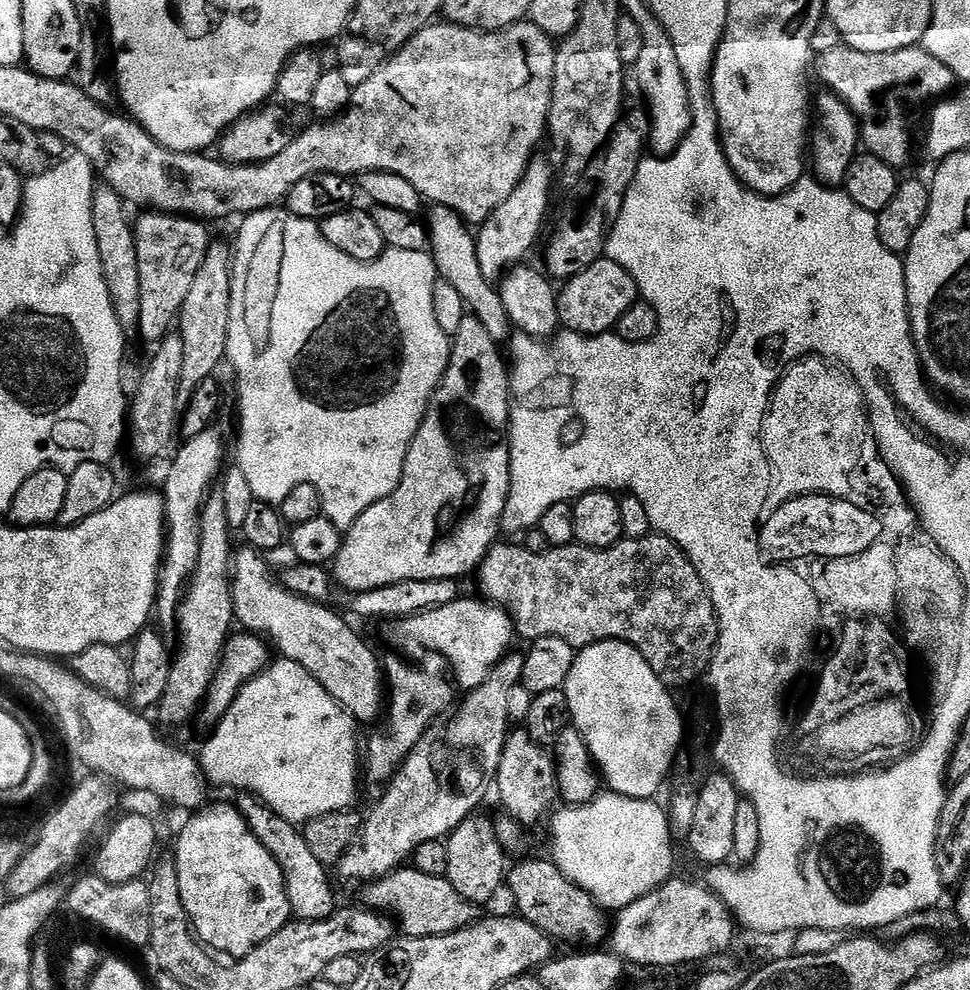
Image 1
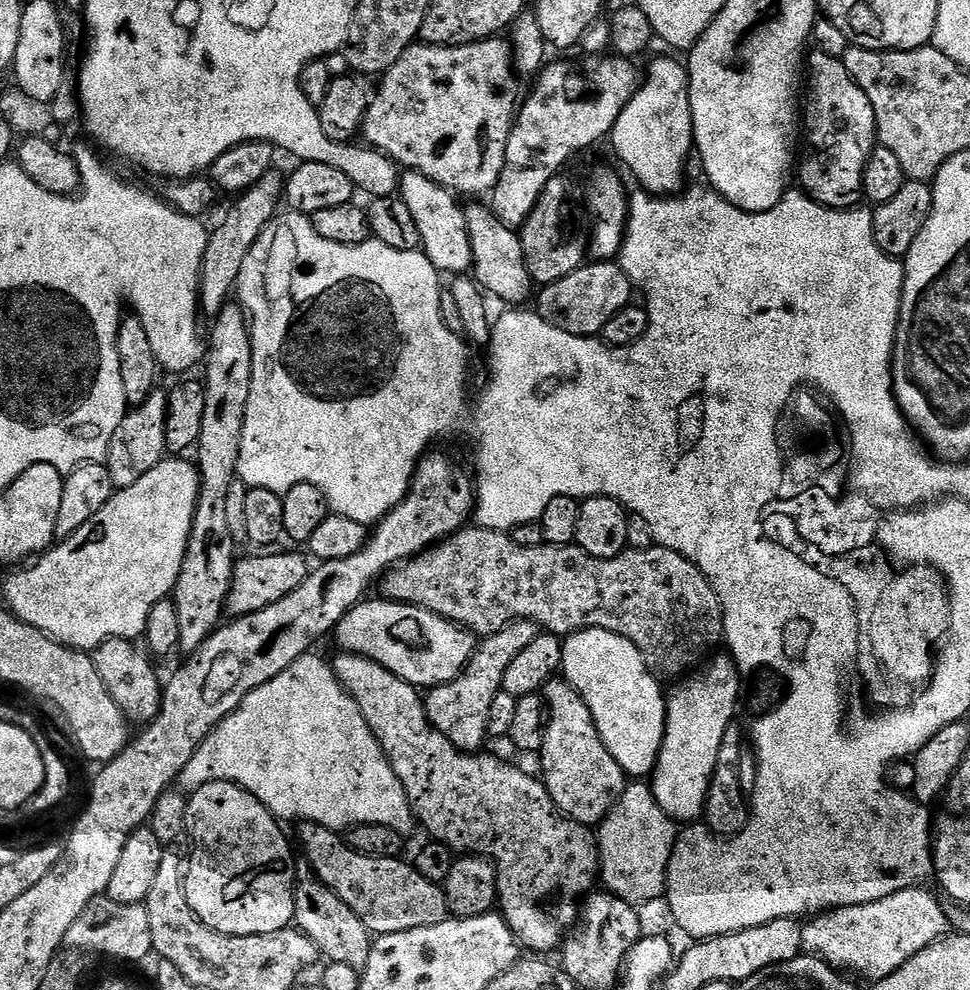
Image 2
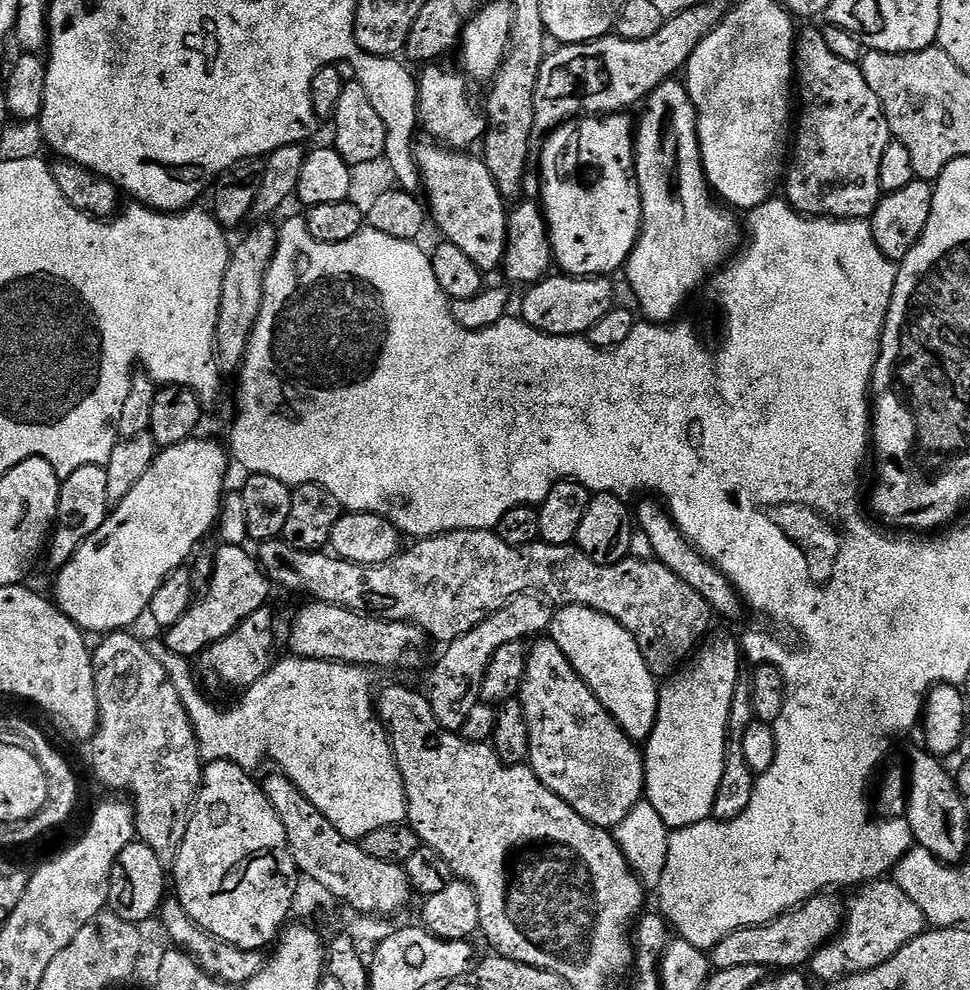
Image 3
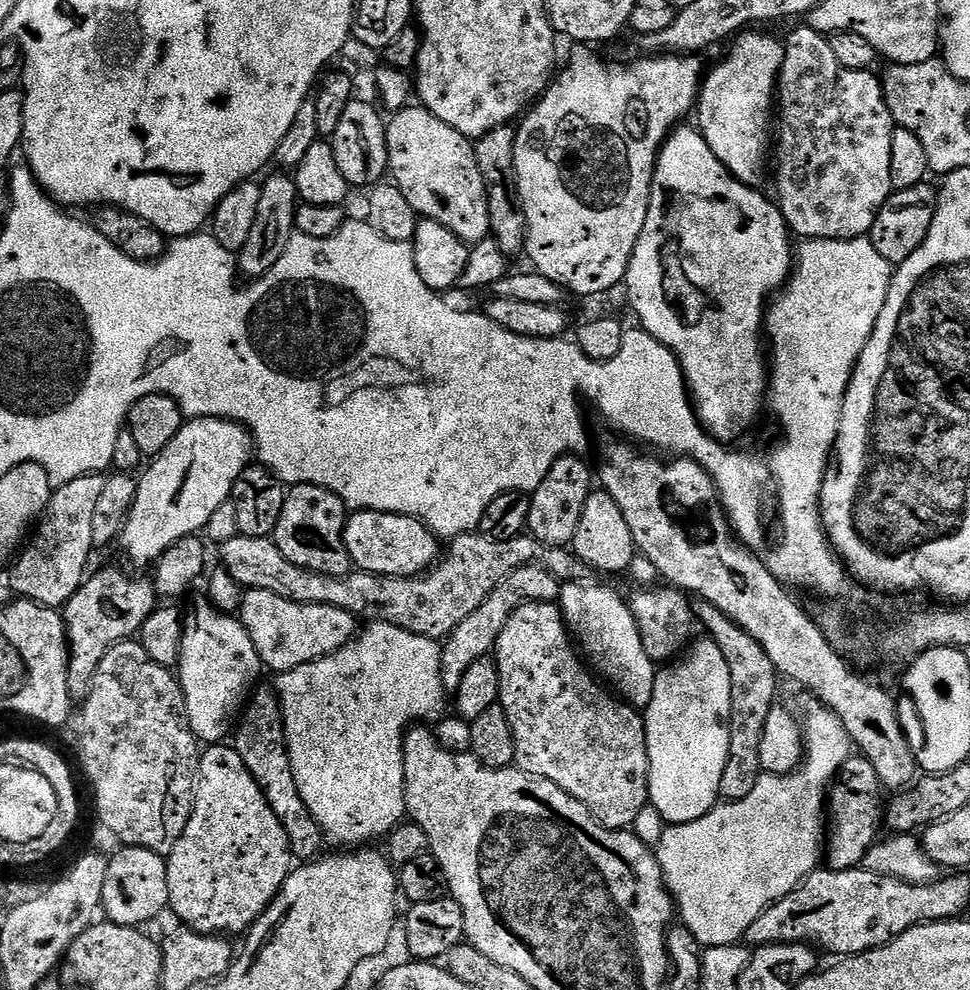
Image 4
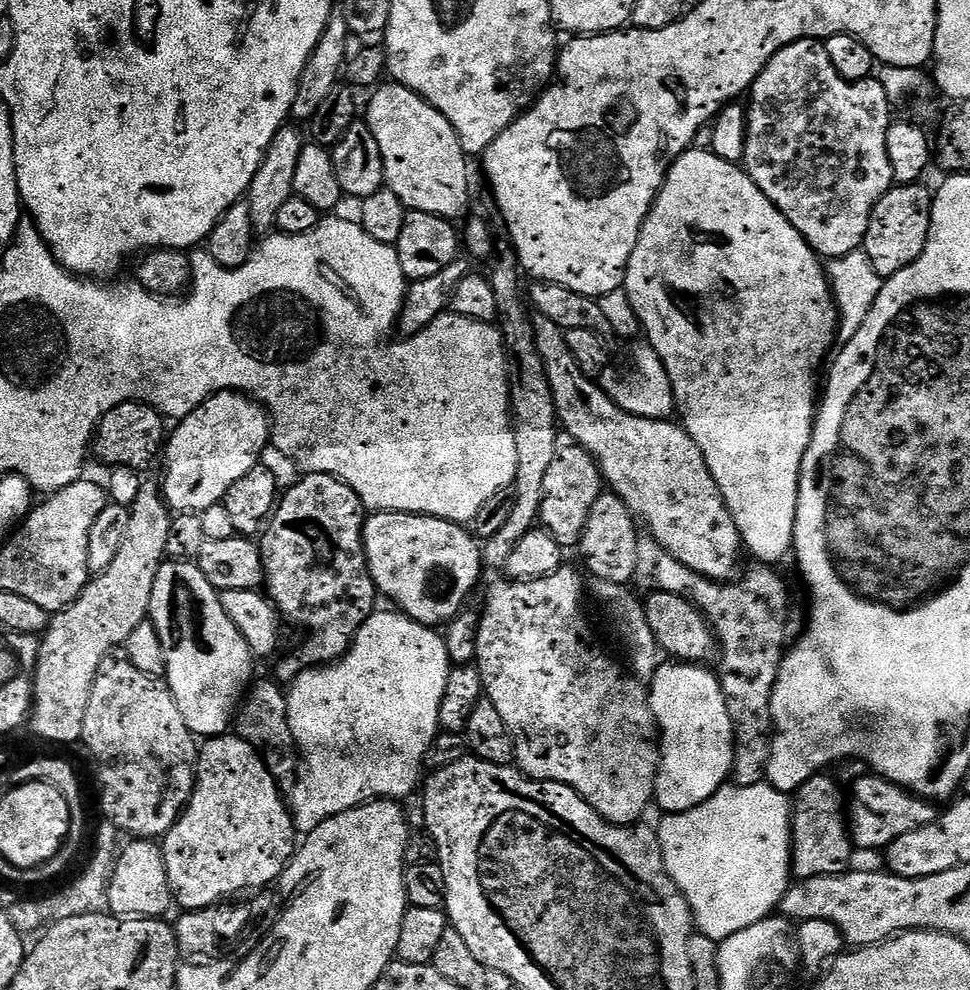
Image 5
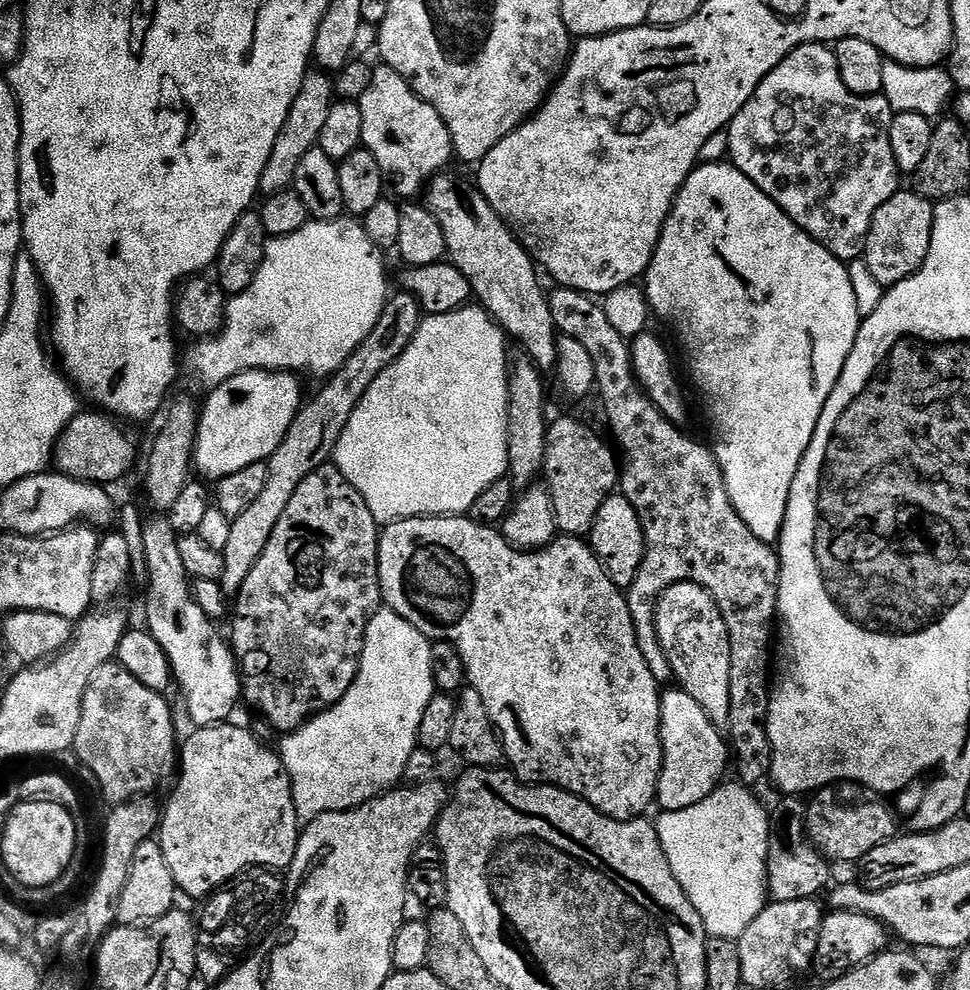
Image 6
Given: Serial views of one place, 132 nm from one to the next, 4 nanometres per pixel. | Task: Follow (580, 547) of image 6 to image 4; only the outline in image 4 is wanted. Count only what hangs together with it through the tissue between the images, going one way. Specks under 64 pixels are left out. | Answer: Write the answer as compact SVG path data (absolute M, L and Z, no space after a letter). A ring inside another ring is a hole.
M353 511L344 526L344 541L353 565L375 576L419 576L437 563L442 552L436 533L421 520L393 512ZM555 603L523 604L498 638L494 655L500 668L500 704L506 710L506 718L510 718L510 730L514 730L515 767L566 790L566 794L587 806L592 817L604 828L628 830L635 825L642 809L650 804L650 758L644 718L631 704L613 695L589 671L578 652L576 657L575 651L564 613Z

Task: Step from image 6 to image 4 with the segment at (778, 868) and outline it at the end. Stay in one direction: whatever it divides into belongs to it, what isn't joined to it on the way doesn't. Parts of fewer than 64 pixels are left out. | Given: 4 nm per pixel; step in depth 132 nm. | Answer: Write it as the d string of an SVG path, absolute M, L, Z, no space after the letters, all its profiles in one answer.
M859 754L849 756L846 763L840 768L840 773L836 776L835 783L831 785L830 795L826 801L826 864L834 872L859 868L863 865L866 854L877 843L882 832L882 825L886 820L886 800L882 795L880 779L874 766L866 762L866 758Z

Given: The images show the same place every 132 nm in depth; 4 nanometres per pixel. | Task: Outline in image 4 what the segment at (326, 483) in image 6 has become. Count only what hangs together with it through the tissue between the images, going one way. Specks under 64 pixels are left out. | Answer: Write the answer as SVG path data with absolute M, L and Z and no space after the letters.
M293 484L287 489L274 533L278 550L299 568L327 576L346 576L354 568L344 541L344 526L349 515L344 499L330 489L313 484Z

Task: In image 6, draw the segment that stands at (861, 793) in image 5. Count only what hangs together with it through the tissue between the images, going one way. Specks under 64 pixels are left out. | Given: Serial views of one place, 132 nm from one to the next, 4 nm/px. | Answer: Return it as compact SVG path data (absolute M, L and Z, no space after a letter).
M832 786L819 789L814 796L816 801L811 801L808 810L808 838L829 861L840 861L844 866L859 862L874 850L874 846L882 846L901 835L900 820L890 805L880 801L883 799L872 798L876 800L851 808L836 797L836 790Z

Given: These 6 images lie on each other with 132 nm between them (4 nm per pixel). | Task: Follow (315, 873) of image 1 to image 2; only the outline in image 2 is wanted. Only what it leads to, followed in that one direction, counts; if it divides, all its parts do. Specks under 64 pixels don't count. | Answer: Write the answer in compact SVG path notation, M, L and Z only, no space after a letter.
M306 862L296 865L296 885L294 886L294 921L295 927L314 942L317 953L328 962L344 962L357 970L363 970L368 965L372 949L373 933L367 926L314 874L314 870Z

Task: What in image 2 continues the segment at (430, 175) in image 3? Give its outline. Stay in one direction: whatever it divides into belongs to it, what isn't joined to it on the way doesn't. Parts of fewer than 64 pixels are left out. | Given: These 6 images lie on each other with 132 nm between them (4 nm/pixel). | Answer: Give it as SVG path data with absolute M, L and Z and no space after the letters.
M472 202L464 208L466 226L469 228L469 242L473 248L473 265L474 265L474 279L481 289L489 297L497 296L500 300L505 300L505 305L520 306L524 299L528 296L528 291L534 288L534 281L532 275L528 273L528 267L524 261L522 254L522 242L519 235L513 229L509 228L507 224L500 221L500 217L492 211L491 207L484 202Z

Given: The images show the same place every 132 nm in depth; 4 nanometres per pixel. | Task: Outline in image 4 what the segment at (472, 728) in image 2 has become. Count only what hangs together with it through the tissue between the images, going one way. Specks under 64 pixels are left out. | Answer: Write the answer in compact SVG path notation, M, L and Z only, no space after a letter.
M535 563L525 564L524 567L514 570L500 583L498 587L443 641L440 650L440 661L442 662L442 682L444 691L455 694L462 686L462 678L478 662L478 658L489 655L495 649L498 638L504 632L504 628L510 622L510 618L523 604L551 604L559 601L561 581L557 580L547 568L537 566Z

